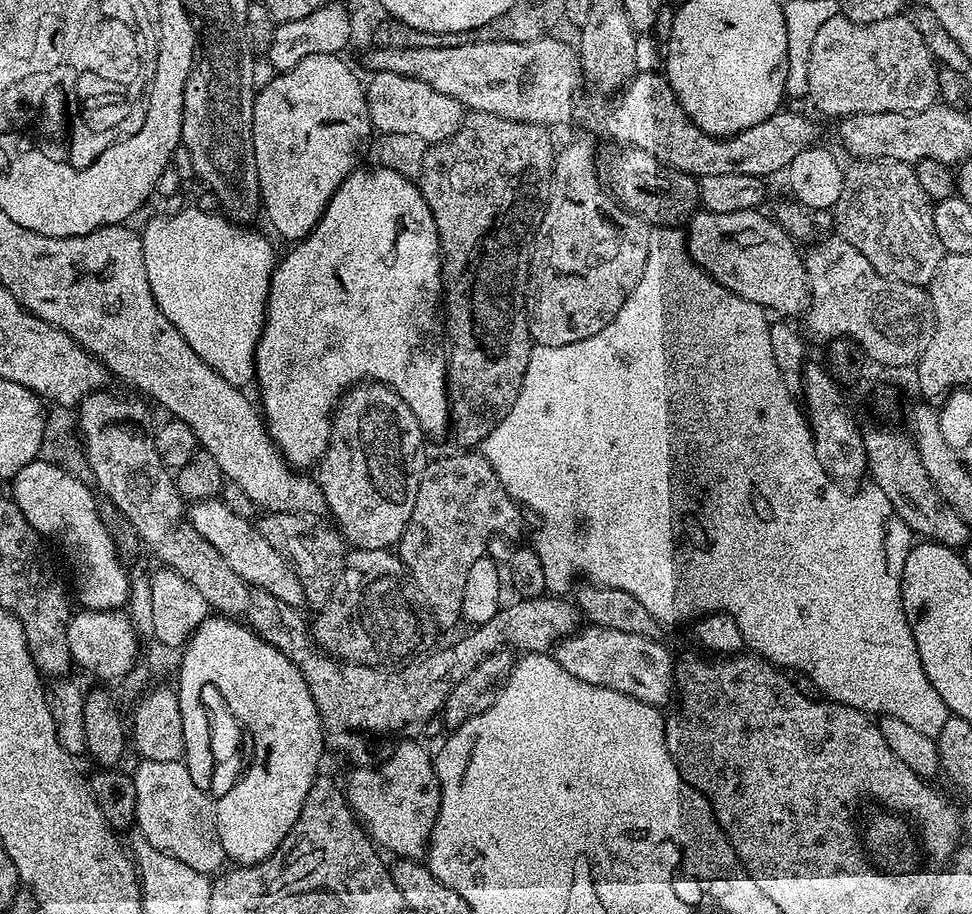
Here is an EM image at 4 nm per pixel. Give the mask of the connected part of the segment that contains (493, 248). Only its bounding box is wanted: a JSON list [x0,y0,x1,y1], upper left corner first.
[418,111,557,446]

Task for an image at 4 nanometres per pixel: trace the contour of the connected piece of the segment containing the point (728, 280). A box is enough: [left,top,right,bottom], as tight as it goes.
[686,208,810,318]

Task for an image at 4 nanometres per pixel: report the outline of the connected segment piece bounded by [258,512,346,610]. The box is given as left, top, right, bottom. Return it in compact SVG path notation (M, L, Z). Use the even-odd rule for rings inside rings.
M274 512L261 515L261 517L261 520L258 520L258 527L262 538L264 538L278 554L284 556L291 568L296 571L296 576L300 580L300 585L304 591L304 599L307 607L312 607L312 610L325 608L330 602L330 594L334 590L336 579L340 576L340 570L344 567L346 544L339 531L332 526L327 528L326 525L319 524L316 520L304 520L308 518L295 512Z

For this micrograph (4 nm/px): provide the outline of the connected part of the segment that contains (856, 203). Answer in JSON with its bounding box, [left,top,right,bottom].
[830,159,946,287]

